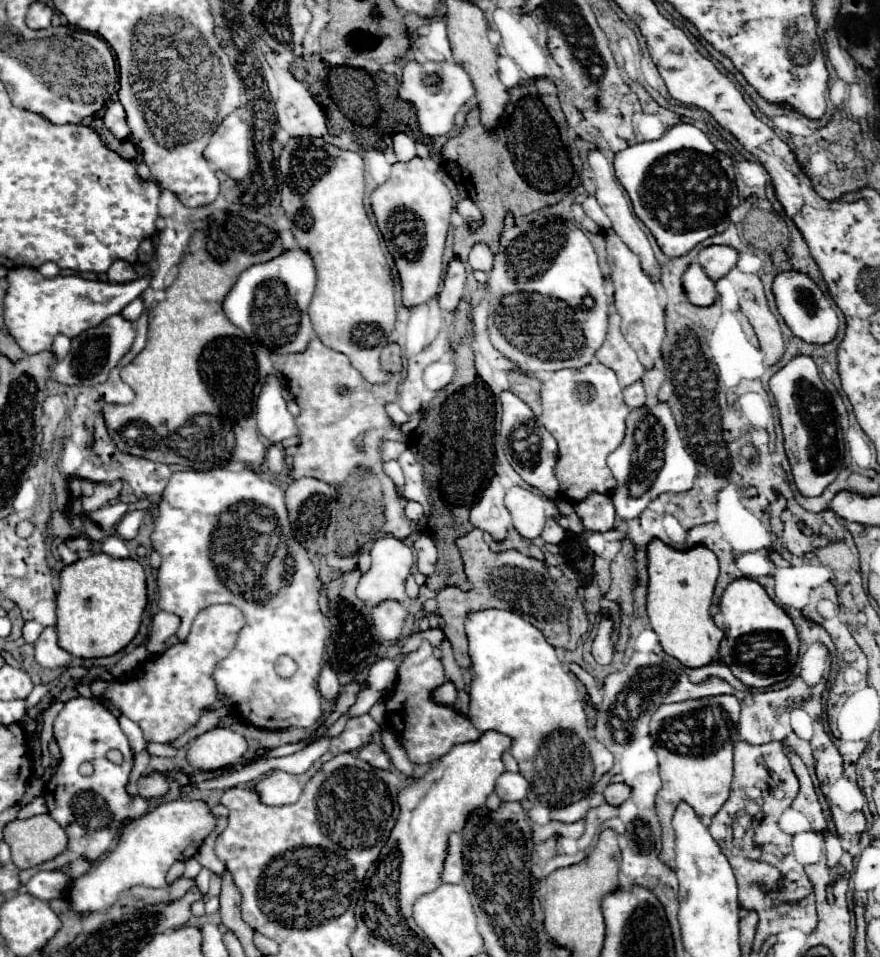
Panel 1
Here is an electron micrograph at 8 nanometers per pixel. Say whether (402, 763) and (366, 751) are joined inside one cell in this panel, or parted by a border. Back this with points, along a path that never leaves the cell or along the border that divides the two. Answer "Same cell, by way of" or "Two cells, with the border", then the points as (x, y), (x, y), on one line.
Two cells, with the border (381, 744), (384, 747), (384, 750), (388, 753), (390, 760), (392, 761), (392, 768)

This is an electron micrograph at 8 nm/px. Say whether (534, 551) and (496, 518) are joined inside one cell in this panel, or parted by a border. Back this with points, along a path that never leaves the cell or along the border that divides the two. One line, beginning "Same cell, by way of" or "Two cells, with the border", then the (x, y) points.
Two cells, with the border (483, 533), (490, 533), (497, 541), (502, 541), (508, 536), (508, 530), (513, 527)

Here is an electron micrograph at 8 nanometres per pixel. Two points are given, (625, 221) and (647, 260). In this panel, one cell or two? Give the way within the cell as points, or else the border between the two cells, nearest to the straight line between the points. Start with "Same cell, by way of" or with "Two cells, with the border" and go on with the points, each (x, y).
Same cell, by way of (635, 241)

